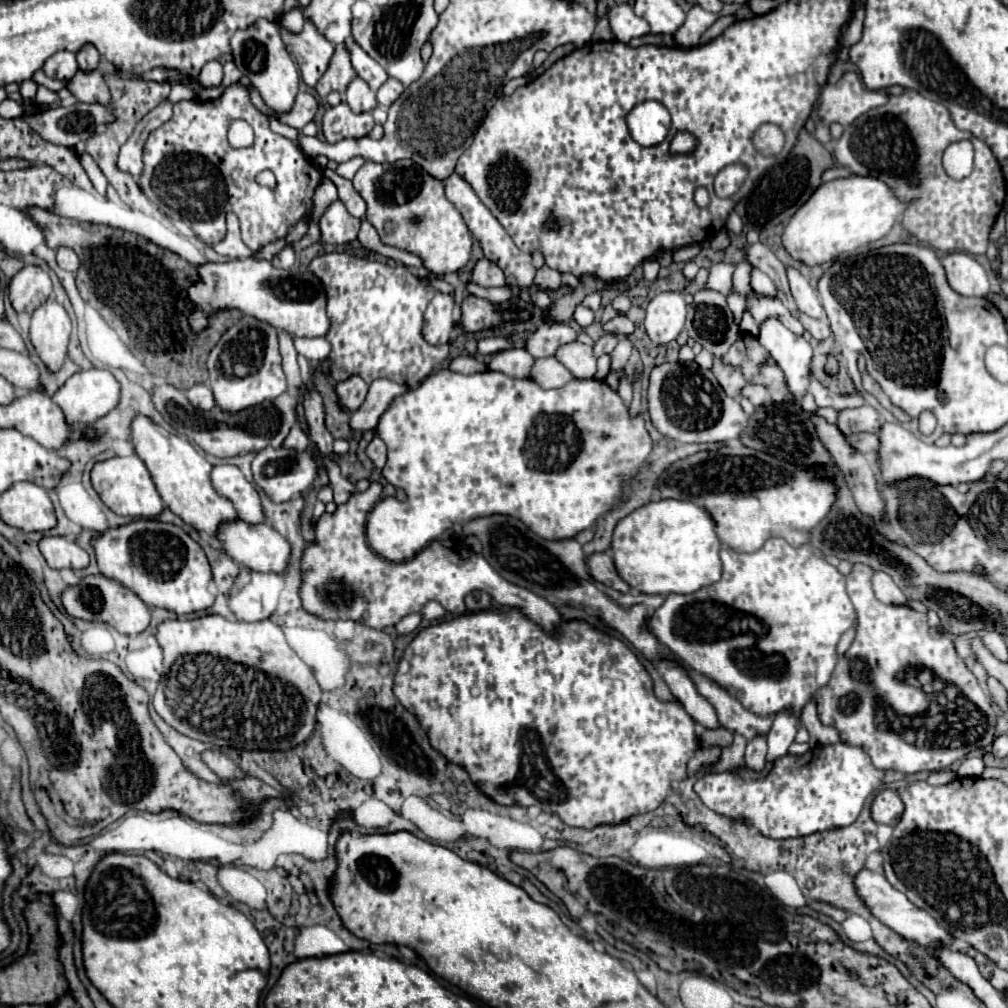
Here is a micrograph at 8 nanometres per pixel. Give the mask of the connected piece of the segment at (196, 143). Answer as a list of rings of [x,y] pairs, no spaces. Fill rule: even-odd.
[[[232,84],[226,88],[222,98],[212,100],[212,102],[198,102],[198,100],[182,100],[174,106],[174,116],[168,120],[168,124],[162,124],[160,128],[152,130],[146,144],[144,144],[144,154],[142,154],[144,170],[140,174],[140,190],[144,196],[158,206],[158,210],[172,218],[172,220],[182,220],[186,222],[196,236],[208,246],[218,244],[226,236],[226,214],[234,212],[240,220],[240,232],[242,232],[242,242],[250,248],[256,250],[260,246],[266,246],[268,242],[280,240],[286,236],[288,228],[294,226],[296,222],[304,220],[312,212],[312,196],[314,190],[318,188],[322,180],[322,170],[314,166],[298,146],[294,146],[288,138],[274,134],[268,126],[268,118],[260,114],[250,98],[248,90],[242,84]],[[242,118],[254,128],[254,144],[250,148],[232,148],[228,144],[226,132],[228,126],[236,120]],[[262,170],[272,170],[276,176],[276,190],[264,188],[256,182],[256,174]]]

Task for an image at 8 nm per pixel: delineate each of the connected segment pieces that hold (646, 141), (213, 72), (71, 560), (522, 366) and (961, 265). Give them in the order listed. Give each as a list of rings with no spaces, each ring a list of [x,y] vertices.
[[[644,102],[628,112],[626,124],[638,144],[654,146],[666,138],[670,114],[660,102]]]
[[[218,60],[208,62],[208,64],[202,68],[200,76],[198,76],[198,80],[202,82],[202,86],[206,86],[206,88],[216,88],[216,86],[220,86],[222,78],[224,78],[224,72],[222,72],[222,64],[220,64]]]
[[[44,536],[38,542],[38,548],[50,568],[62,570],[62,568],[86,568],[88,566],[88,554],[72,538]]]
[[[510,348],[494,354],[494,358],[488,362],[488,368],[502,372],[510,378],[530,378],[534,362],[536,358],[524,348]]]
[[[950,252],[942,258],[948,284],[962,296],[986,296],[990,292],[988,272],[964,252]]]

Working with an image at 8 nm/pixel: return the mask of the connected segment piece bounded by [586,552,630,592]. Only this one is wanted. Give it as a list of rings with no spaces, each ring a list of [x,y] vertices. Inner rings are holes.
[[[594,552],[586,558],[586,568],[590,572],[590,576],[596,580],[596,582],[602,582],[618,592],[628,592],[630,586],[618,576],[616,568],[614,568],[614,562],[612,562],[612,556],[608,552]]]

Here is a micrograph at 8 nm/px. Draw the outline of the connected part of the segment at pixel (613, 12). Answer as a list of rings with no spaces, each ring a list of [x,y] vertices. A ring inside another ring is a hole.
[[[616,4],[614,8],[610,8],[608,16],[610,16],[610,26],[614,36],[624,44],[628,44],[632,38],[638,38],[650,32],[650,24],[644,18],[638,18],[632,12],[632,6],[628,4]]]

